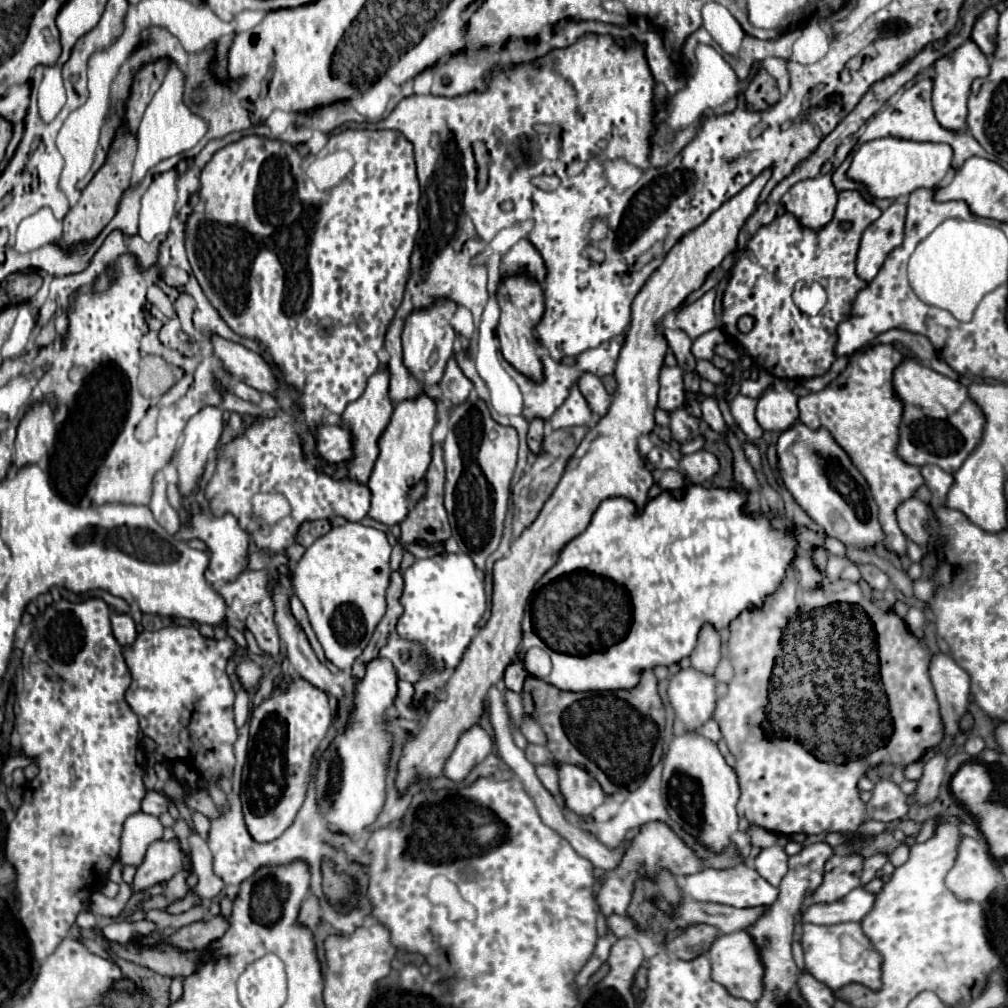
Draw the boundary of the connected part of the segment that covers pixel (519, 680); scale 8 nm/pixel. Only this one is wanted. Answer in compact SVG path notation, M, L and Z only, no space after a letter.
M517 657L517 661L513 661L505 669L505 685L507 685L507 689L521 693L521 689L523 689L523 665L521 665L519 657Z

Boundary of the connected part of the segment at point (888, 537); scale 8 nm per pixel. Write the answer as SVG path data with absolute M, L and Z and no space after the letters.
M875 345L863 353L855 353L847 369L823 391L799 399L799 419L811 429L825 427L845 449L861 475L869 481L871 495L879 507L879 523L885 537L881 543L867 547L867 551L889 559L895 567L901 567L901 557L907 553L907 539L897 525L895 507L901 501L915 497L917 487L923 485L919 467L905 463L895 451L899 441L899 421L903 405L893 391L891 377L893 369L901 361L903 355L893 345Z

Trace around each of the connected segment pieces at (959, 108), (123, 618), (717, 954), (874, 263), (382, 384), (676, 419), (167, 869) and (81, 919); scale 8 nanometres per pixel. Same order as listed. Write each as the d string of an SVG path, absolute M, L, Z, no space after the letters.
M967 39L953 53L939 57L933 63L933 71L935 71L935 75L933 75L933 109L935 109L935 117L947 129L955 129L955 131L967 129L965 117L967 117L967 97L969 97L969 91L971 91L971 81L977 79L977 77L989 75L989 59L977 47L975 41Z
M111 613L111 625L113 625L113 635L117 637L117 641L121 645L129 645L135 641L137 637L137 629L135 629L135 621L129 613Z
M747 931L719 935L709 949L709 959L711 959L711 967L713 967L713 973L711 973L713 981L721 983L733 997L743 997L751 1003L755 1003L761 997L765 967L763 967L757 945Z
M895 201L877 221L865 229L857 253L857 275L863 281L873 281L893 247L901 245L905 213L907 205Z
M383 363L379 367L379 371L369 379L365 393L357 401L349 403L341 417L343 425L349 425L349 429L353 429L353 437L357 437L357 457L353 457L349 461L349 477L351 479L361 481L361 483L365 483L369 479L369 473L371 473L373 463L379 453L379 439L381 439L385 427L389 425L391 413L393 413L393 403L389 399L389 369Z
M683 407L675 409L669 413L669 427L671 427L671 433L673 437L679 441L679 443L685 443L685 441L691 441L695 435L699 435L699 419L689 415Z
M179 839L153 841L147 849L145 861L137 867L133 891L137 893L139 889L147 889L155 883L169 881L175 873L183 869L183 859L185 859L185 853L181 849Z
M83 909L77 916L76 924L84 929L94 928L97 925L97 919L89 909Z

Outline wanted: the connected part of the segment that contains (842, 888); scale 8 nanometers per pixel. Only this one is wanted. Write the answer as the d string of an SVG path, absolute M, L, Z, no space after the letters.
M861 853L845 855L841 865L837 865L833 871L825 873L823 885L813 893L809 899L811 903L833 903L847 895L851 889L861 887L861 871L863 871L865 857Z

